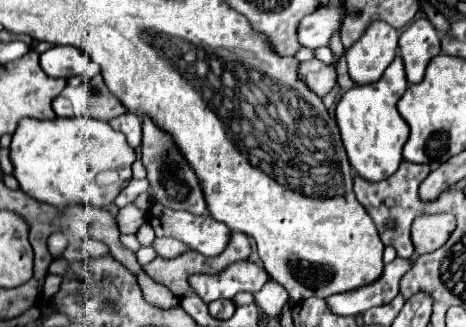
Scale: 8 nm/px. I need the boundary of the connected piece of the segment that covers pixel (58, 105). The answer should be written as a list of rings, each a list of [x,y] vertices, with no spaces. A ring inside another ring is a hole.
[[[58,95],[54,101],[52,101],[52,109],[58,117],[74,117],[74,111],[72,111],[72,103],[64,97],[64,95]]]

